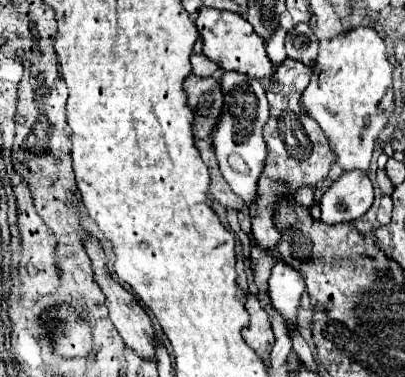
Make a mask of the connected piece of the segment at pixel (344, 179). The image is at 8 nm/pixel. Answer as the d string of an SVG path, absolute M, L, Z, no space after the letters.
M359 169L343 171L322 196L320 219L327 224L355 221L371 207L371 203L373 185L367 173Z

